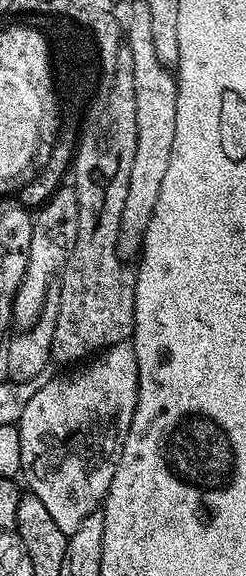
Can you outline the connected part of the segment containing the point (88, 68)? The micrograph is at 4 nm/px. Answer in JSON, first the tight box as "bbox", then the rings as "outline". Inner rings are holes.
{"bbox":[16,19,108,207],"outline":[[[71,19],[62,20],[62,33],[70,33],[70,37],[63,35],[62,41],[66,41],[66,45],[58,45],[58,41],[49,41],[50,46],[50,71],[54,79],[54,87],[56,96],[60,102],[60,136],[55,140],[54,149],[48,155],[46,161],[41,162],[38,177],[34,177],[22,190],[16,194],[16,200],[23,207],[41,207],[51,195],[56,192],[63,184],[62,176],[69,174],[72,169],[72,162],[76,152],[76,142],[79,140],[80,132],[78,133],[78,120],[82,117],[82,108],[93,99],[98,93],[98,88],[103,88],[104,82],[108,77],[108,65],[101,57],[100,47],[96,39],[93,37],[90,30],[85,26],[78,24]]]}

